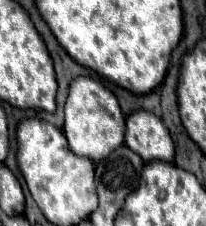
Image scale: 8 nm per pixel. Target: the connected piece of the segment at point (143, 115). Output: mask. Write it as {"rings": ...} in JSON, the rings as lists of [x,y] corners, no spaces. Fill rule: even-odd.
{"rings":[[[138,110],[126,120],[126,146],[144,162],[174,160],[174,144],[164,122],[146,110]]]}

